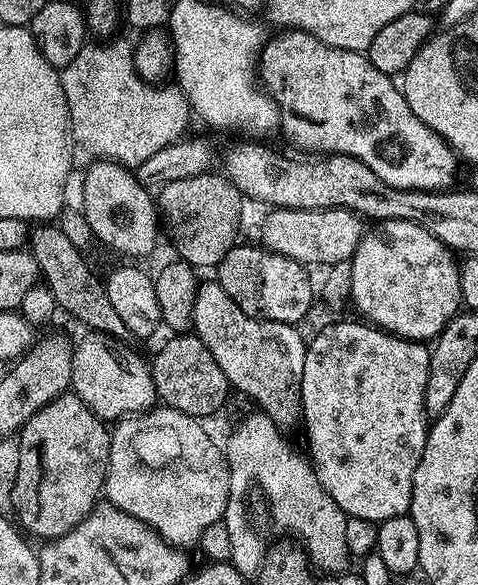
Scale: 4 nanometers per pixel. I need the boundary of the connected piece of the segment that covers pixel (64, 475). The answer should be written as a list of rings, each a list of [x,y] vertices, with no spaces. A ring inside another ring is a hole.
[[[64,394],[50,402],[42,410],[35,413],[22,427],[17,436],[20,454],[25,452],[25,446],[40,444],[45,450],[45,486],[41,489],[41,519],[38,521],[36,537],[52,540],[73,530],[98,505],[104,489],[106,472],[109,469],[110,429],[104,421],[94,416],[83,404],[80,397],[74,394]]]

